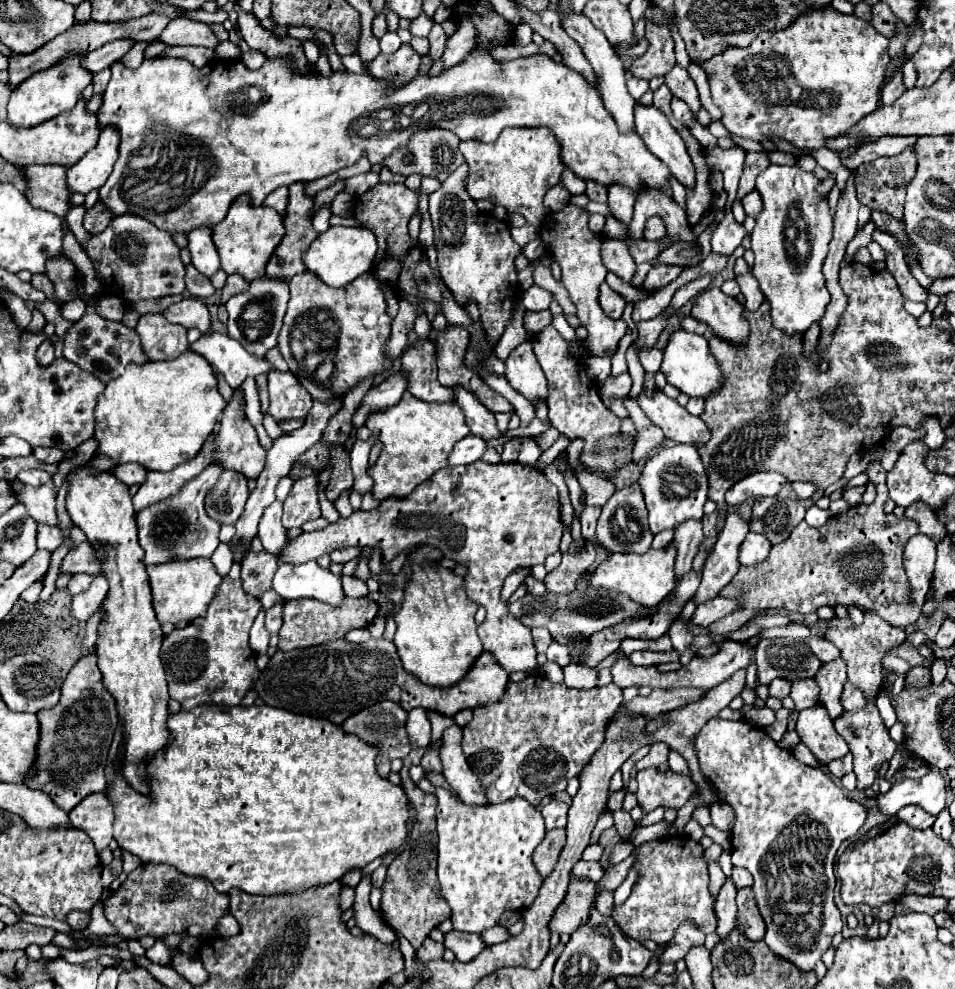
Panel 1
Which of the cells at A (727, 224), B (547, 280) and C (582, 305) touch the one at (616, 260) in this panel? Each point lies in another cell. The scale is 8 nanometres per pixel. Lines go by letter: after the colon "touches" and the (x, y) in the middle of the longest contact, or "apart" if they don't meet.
A: apart
B: apart
C: touches (600, 255)

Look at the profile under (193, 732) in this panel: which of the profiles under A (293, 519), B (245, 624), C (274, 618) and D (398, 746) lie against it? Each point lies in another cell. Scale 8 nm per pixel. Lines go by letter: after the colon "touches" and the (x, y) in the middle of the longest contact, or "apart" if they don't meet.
A: apart
B: touches (211, 705)
C: apart
D: touches (367, 743)

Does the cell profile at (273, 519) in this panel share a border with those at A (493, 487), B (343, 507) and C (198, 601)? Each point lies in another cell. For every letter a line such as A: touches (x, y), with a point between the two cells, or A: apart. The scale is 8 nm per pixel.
A: touches (284, 547)
B: apart
C: apart

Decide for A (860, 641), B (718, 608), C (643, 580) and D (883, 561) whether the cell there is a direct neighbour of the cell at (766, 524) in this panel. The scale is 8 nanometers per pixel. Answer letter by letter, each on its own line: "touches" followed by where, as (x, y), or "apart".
A: apart
B: apart
C: apart
D: touches (790, 535)

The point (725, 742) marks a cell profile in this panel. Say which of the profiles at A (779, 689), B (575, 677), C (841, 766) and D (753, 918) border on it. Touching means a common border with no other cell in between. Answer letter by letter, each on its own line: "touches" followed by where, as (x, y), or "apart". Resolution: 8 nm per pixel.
A: apart
B: apart
C: touches (830, 774)
D: touches (759, 911)

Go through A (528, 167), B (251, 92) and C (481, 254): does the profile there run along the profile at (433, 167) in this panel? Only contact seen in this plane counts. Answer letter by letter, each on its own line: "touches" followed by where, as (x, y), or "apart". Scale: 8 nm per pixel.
A: touches (461, 152)
B: touches (414, 133)
C: touches (451, 173)

